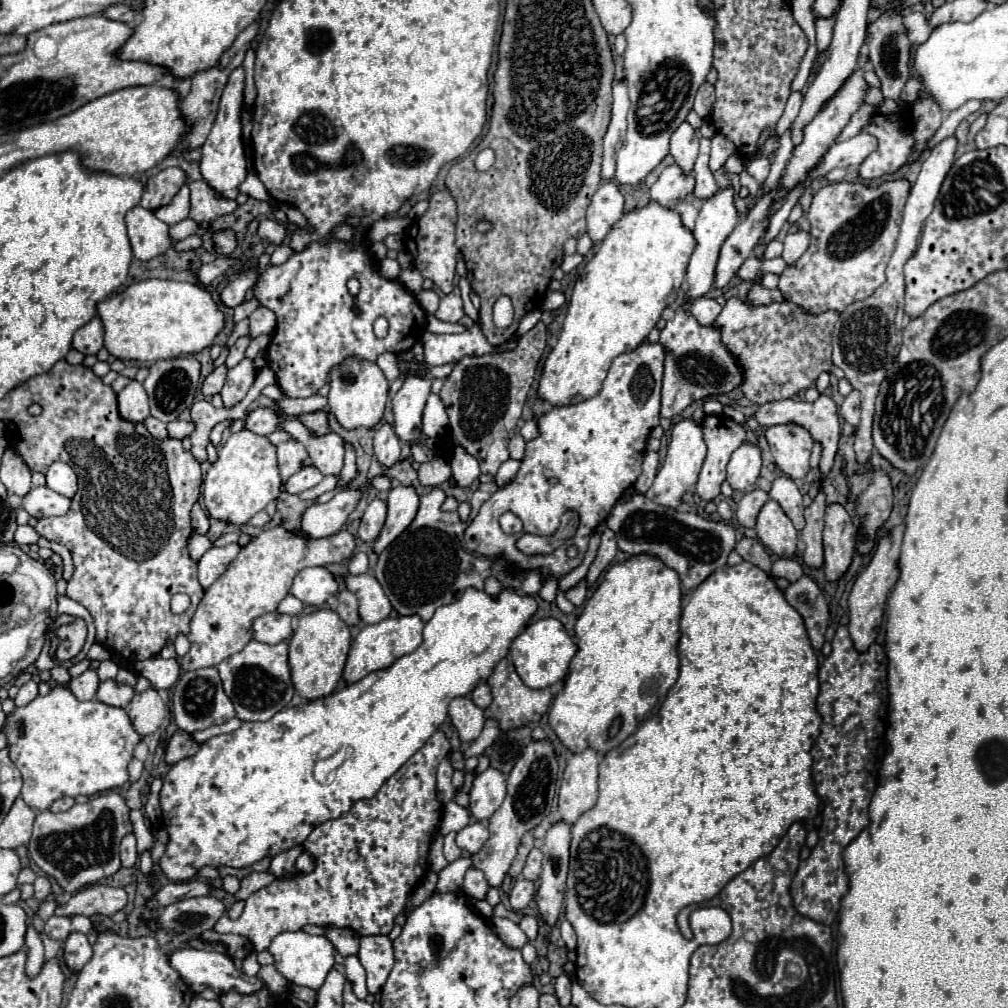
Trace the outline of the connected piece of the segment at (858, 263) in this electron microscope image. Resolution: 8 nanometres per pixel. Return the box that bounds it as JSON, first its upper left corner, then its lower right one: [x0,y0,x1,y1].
[779,181,909,315]

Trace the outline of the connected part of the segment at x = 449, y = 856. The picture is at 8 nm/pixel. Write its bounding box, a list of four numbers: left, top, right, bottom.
[445,833,461,863]

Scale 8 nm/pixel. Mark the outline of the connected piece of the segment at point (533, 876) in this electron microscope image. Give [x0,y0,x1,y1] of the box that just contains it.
[523,849,541,881]

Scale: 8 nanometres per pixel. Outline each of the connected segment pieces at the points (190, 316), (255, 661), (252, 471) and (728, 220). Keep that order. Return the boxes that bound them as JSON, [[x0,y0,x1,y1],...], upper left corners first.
[[97,279,223,363],[217,639,295,721],[203,431,281,525],[687,187,739,303]]

